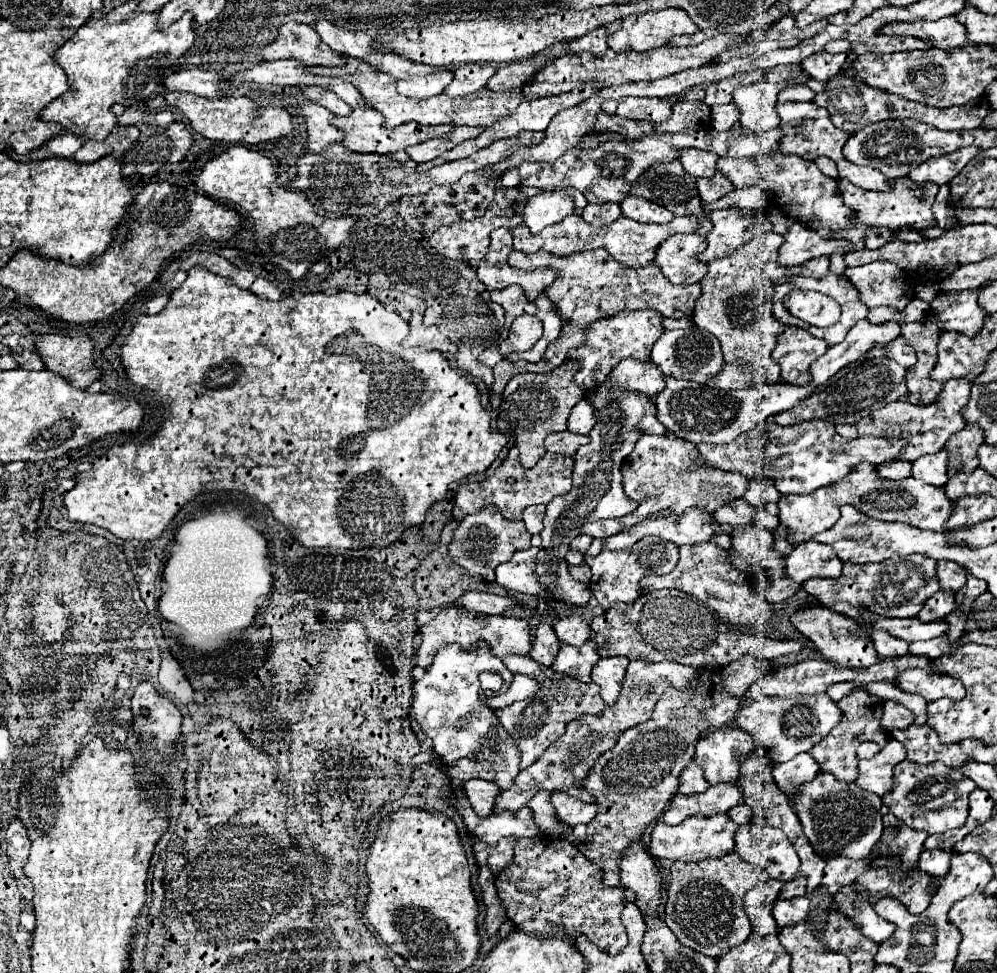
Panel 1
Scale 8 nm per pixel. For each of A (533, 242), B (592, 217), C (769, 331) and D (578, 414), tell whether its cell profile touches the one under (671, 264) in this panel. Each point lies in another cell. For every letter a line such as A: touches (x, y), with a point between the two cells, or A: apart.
A: touches (666, 238)
B: apart
C: touches (705, 273)
D: apart

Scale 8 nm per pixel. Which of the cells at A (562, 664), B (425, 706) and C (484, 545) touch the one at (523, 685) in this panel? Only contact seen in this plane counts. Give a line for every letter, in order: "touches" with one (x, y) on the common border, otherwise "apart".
A: apart
B: touches (488, 705)
C: apart

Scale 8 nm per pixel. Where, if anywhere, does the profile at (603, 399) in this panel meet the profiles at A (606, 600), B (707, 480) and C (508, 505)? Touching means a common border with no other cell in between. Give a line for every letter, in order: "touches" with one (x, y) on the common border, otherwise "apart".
A: touches (589, 589)
B: touches (622, 484)
C: touches (572, 483)

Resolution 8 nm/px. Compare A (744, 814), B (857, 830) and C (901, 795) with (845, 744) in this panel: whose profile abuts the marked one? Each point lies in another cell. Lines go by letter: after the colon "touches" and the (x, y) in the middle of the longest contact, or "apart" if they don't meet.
A: apart
B: touches (835, 777)
C: apart

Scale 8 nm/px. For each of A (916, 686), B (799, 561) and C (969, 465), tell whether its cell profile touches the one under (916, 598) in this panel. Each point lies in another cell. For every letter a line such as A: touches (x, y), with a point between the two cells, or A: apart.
A: apart
B: touches (825, 577)
C: apart

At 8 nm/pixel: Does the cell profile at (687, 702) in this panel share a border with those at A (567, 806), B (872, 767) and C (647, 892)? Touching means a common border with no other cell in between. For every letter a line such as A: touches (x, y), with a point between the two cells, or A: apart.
A: touches (591, 821)
B: apart
C: touches (621, 861)

